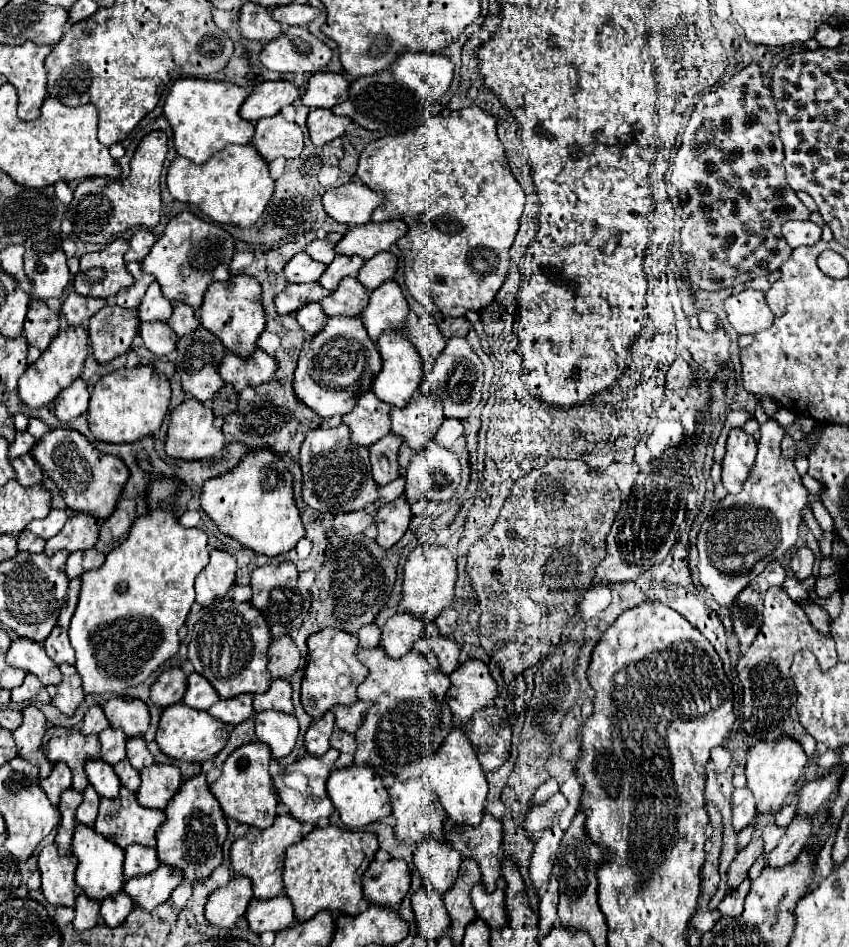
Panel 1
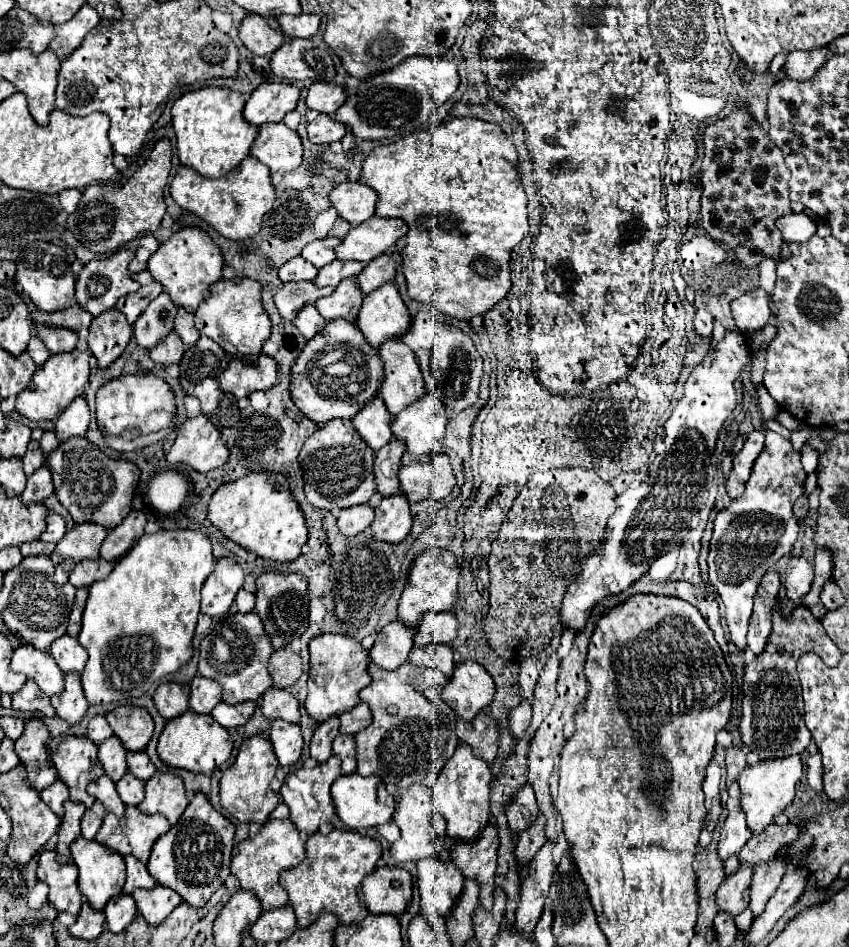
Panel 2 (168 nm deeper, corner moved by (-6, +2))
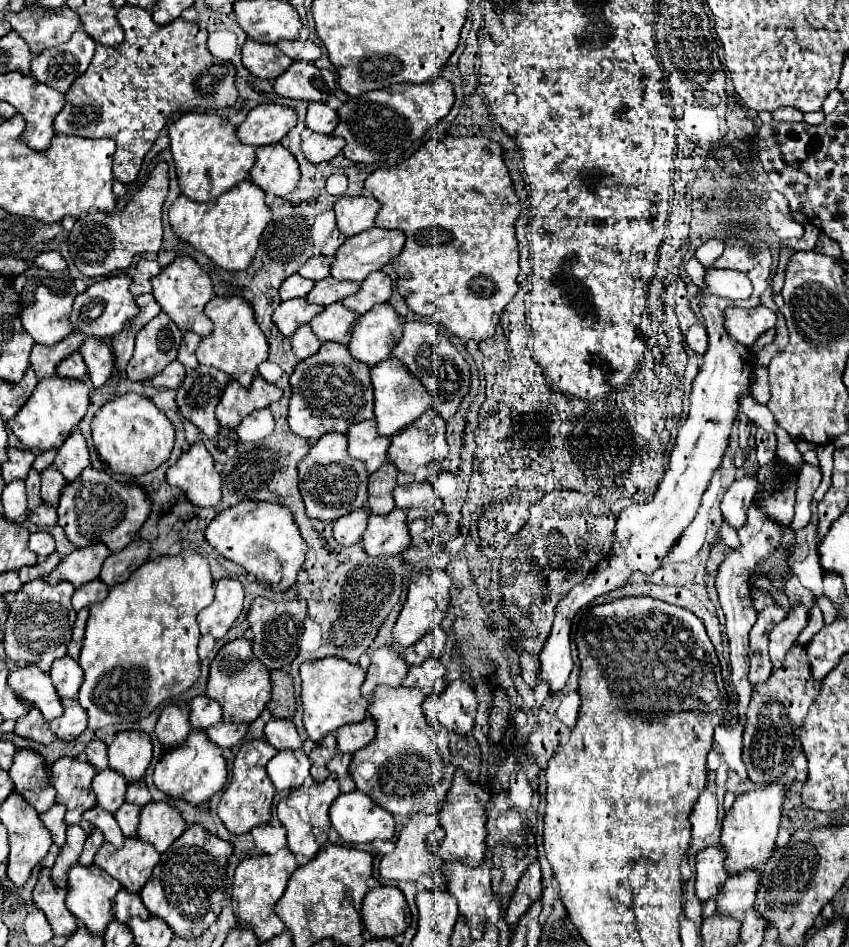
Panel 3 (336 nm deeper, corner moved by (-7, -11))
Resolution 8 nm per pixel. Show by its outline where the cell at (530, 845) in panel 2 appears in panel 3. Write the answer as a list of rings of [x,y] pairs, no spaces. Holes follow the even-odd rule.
[[[534,860],[526,872],[522,874],[522,878],[518,880],[518,886],[514,890],[514,894],[510,896],[510,902],[506,906],[506,922],[510,924],[510,928],[514,928],[514,924],[518,922],[518,918],[522,916],[524,910],[528,910],[528,906],[538,900],[542,894],[542,874],[540,874],[540,864],[538,860]]]

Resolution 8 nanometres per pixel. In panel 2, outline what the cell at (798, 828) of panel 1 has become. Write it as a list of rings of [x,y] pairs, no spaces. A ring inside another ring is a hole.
[[[783,851],[771,863],[761,863],[753,867],[753,881],[749,885],[751,891],[749,907],[753,911],[753,919],[763,913],[767,901],[773,897],[773,893],[781,883],[781,877],[785,875],[785,869],[787,865],[783,861]]]

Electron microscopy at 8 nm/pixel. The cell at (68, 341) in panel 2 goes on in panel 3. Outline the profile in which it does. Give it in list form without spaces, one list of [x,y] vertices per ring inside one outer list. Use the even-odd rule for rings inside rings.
[[[74,352],[74,354],[70,354],[70,358],[64,358],[58,364],[56,374],[58,376],[64,376],[64,378],[84,378],[86,364],[82,362],[82,354],[80,352]]]

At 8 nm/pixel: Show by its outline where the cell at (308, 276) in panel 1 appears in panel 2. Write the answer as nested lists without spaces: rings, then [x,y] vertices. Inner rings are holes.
[[[301,255],[287,261],[279,269],[279,279],[283,283],[287,283],[287,281],[313,281],[315,275],[317,275],[317,267],[309,265],[309,261],[305,261]]]

